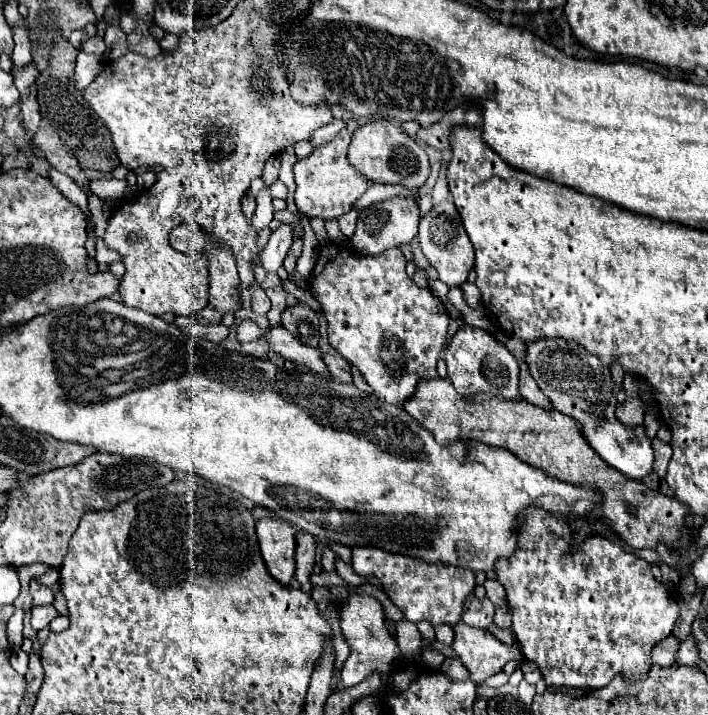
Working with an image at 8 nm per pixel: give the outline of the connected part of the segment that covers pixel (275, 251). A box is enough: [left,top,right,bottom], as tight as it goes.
[260,224,294,272]

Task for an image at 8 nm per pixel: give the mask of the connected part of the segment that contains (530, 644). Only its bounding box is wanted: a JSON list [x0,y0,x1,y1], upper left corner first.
[496,510,680,692]

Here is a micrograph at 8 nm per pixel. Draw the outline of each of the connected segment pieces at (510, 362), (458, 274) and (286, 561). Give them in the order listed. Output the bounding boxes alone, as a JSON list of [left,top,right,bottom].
[[444,326,520,398],[418,202,474,286],[256,518,296,584]]

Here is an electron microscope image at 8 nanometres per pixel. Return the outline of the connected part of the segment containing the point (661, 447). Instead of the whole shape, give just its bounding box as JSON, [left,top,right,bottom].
[652,438,672,478]

